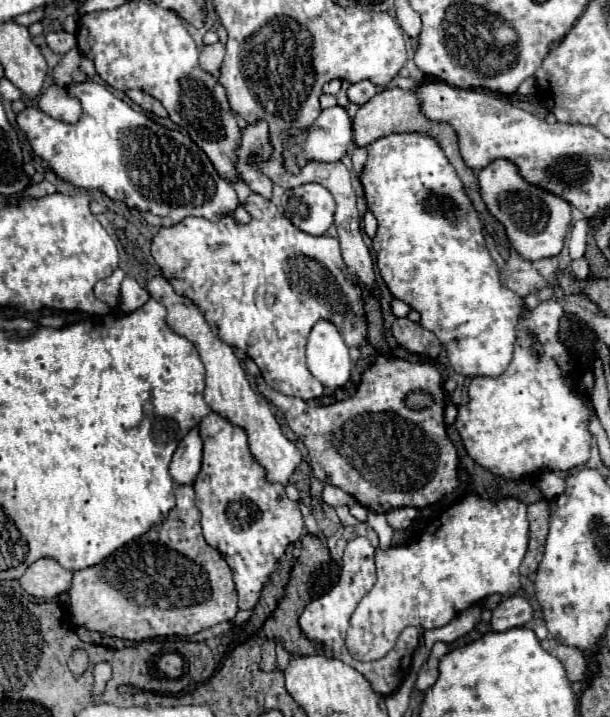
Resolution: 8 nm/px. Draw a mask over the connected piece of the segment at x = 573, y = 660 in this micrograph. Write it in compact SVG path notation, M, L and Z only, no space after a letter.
M548 640L544 642L544 648L548 648L548 652L564 664L566 676L570 682L578 682L578 680L586 678L586 670L588 670L586 658L578 648L564 646L564 644L548 644Z

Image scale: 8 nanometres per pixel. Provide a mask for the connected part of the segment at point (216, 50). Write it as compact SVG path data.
M216 42L212 46L204 46L202 52L200 52L200 58L198 58L200 68L210 72L210 74L216 74L220 70L224 54L226 54L226 50L224 50L224 46L220 42Z

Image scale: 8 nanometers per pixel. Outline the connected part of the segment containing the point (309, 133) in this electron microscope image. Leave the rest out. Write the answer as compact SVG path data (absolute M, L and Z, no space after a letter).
M342 106L326 108L320 112L320 116L316 118L316 122L310 128L306 128L304 132L296 132L288 140L284 140L284 146L286 146L284 164L286 164L288 172L298 174L302 164L306 164L310 160L338 162L348 152L350 142L352 142L352 122L350 122L350 116L346 114L346 110Z

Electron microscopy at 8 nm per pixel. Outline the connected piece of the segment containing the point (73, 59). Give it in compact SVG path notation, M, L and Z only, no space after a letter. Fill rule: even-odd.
M72 48L68 54L60 58L60 62L52 70L54 84L68 86L70 82L84 82L88 76L78 68L78 48Z

